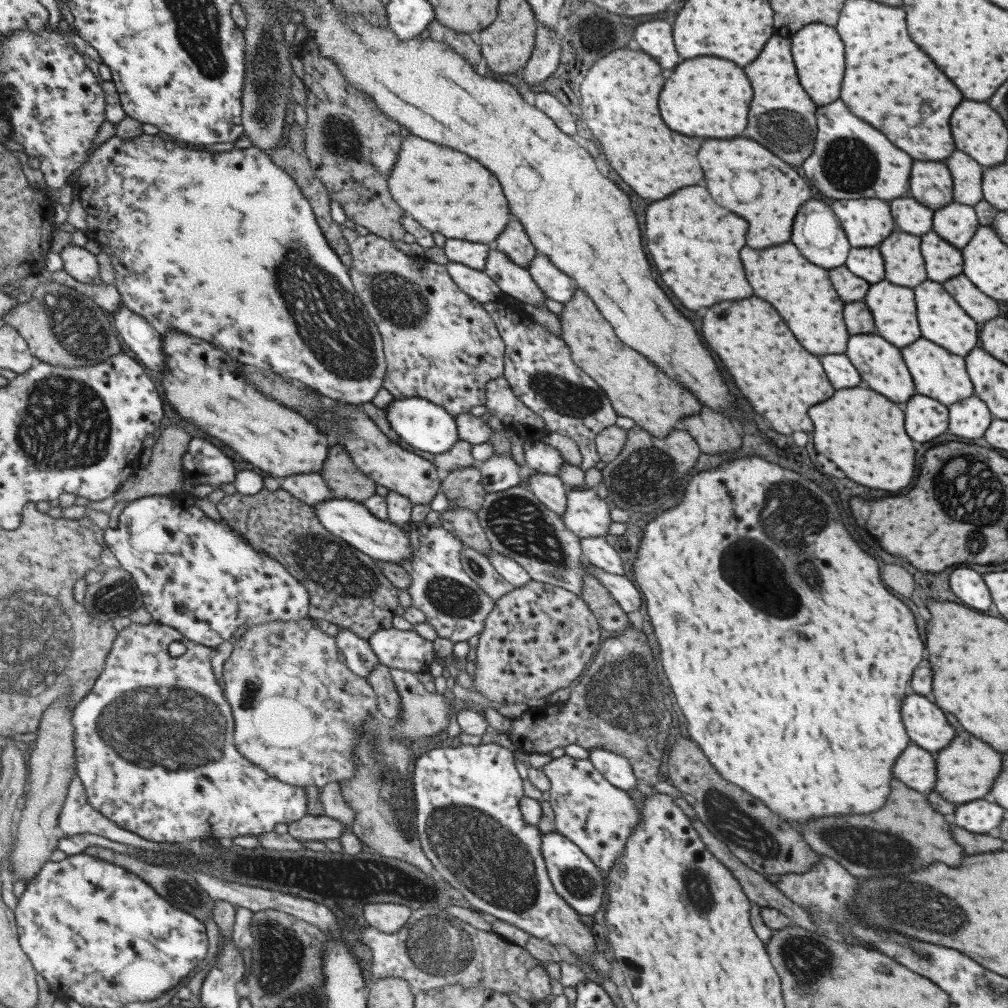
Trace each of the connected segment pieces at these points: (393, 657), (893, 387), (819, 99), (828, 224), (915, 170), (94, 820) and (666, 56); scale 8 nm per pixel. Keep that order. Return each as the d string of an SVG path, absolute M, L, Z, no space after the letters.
M397 628L383 629L375 632L369 640L371 647L374 648L374 654L379 658L381 664L386 665L391 670L407 670L407 672L429 672L431 662L437 658L435 653L435 644L431 640L425 640L414 630L398 630Z
M855 334L849 336L847 340L847 350L845 350L847 360L857 368L861 380L865 386L881 396L885 396L891 402L907 402L913 392L913 382L911 376L907 374L903 360L899 356L899 350L891 344L887 344L883 338L873 336L873 334Z
M807 24L791 36L791 56L795 62L801 88L815 104L829 104L839 98L839 84L843 76L843 44L837 32L825 24Z
M807 200L799 208L799 212L797 212L797 216L793 220L795 222L793 222L793 228L791 228L789 242L797 246L797 250L801 252L801 256L805 260L809 260L811 264L821 266L825 270L841 266L845 262L847 252L849 252L849 244L847 244L847 238L843 234L842 226L839 226L839 220L831 212L831 208L828 208L819 200Z
M913 162L909 194L931 211L951 202L951 176L941 162Z
M77 776L70 786L62 814L58 818L58 826L65 836L76 834L97 834L111 840L121 842L131 847L143 848L150 851L165 851L170 843L147 840L134 832L125 830L114 820L107 818L89 802L82 780Z
M663 20L643 22L635 28L633 38L639 44L639 50L649 54L661 68L673 68L679 64L681 58L673 48L671 26L667 22Z

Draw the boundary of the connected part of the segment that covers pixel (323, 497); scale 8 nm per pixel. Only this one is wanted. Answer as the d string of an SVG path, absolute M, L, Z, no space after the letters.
M318 472L285 477L282 488L312 507L335 497L328 482Z

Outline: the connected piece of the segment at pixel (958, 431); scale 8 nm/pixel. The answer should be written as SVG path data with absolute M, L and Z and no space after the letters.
M971 396L949 405L949 432L963 438L981 438L992 416L985 404Z

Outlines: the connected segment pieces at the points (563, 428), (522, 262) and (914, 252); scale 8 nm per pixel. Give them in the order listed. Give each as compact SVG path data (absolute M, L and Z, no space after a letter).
M493 300L482 303L482 305L495 323L499 336L504 342L502 377L507 381L515 398L518 398L529 410L537 414L549 432L571 438L577 445L582 458L582 463L578 467L582 471L592 469L599 461L594 445L595 435L605 427L613 425L617 417L617 413L612 409L605 393L571 360L567 345L558 336L552 335L545 326L539 326L529 318L527 318L527 326L525 326L525 322L521 326L519 312L503 302Z
M519 222L507 224L507 232L503 232L503 236L495 239L492 247L505 253L505 256L513 261L513 264L524 269L537 253Z
M891 232L891 236L879 244L879 252L885 264L885 280L891 284L913 288L925 280L917 236Z

